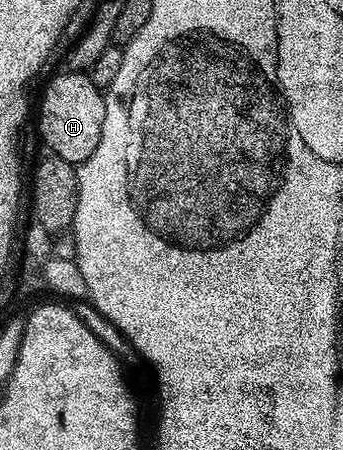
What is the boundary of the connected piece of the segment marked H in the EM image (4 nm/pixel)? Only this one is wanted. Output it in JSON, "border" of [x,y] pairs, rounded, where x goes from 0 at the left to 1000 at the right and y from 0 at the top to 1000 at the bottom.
{"border":[[[201,153],[184,160],[137,189],[122,211],[122,231],[111,238],[108,298],[131,324],[134,318],[146,324],[146,344],[169,344],[187,358],[233,367],[257,358],[257,349],[280,340],[280,322],[292,322],[309,213],[300,196],[265,180],[259,164]]]}

